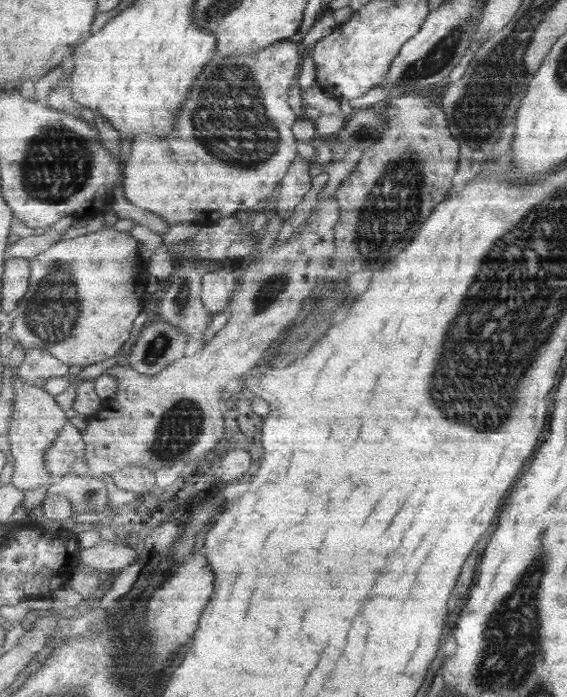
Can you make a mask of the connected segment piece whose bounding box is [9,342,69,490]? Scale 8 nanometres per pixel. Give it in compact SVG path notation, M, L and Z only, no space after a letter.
M17 342L10 356L10 364L15 370L15 385L18 396L15 402L14 420L9 438L12 450L11 459L15 463L13 483L24 490L36 490L36 488L44 488L44 486L50 487L57 481L47 465L47 454L57 443L62 431L65 430L69 418L66 416L66 410L58 404L55 396L46 391L46 388L34 386L19 375L19 368L26 360L27 352L27 348Z

